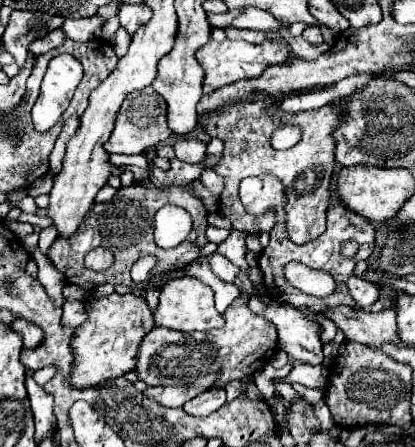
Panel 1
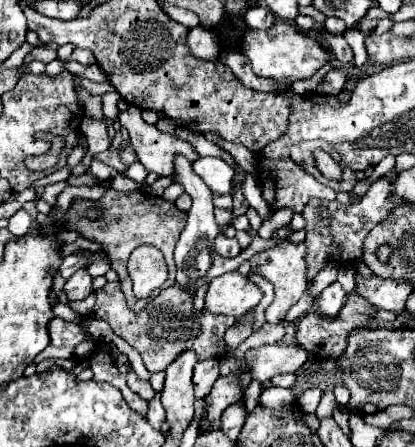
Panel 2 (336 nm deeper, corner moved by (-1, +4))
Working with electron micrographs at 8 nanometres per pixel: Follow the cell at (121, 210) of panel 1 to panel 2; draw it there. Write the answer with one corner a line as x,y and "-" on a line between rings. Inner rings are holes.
109,188
103,198
99,200
83,200
77,198
71,202
71,208
67,210
67,230
75,230
79,232
83,238
87,238
89,242
97,242
101,244
103,252
107,254
107,258
111,260
111,268
119,274
119,282
121,282
121,292
127,298
127,304
133,312
141,312
147,303
153,298
147,299
135,298
133,290
131,290
131,280
127,274
127,258
129,254
141,246
141,244
153,244
155,248
159,248
165,256
165,262
169,270
169,277
161,289
167,288
175,284
176,266
173,264
173,248
175,242
181,234
181,230
187,224
187,212
179,210
173,202
163,200
161,196
155,194
147,194
147,192
119,192
-
91,204
99,204
99,208
103,208
103,216
99,216
99,220
87,220
87,216
83,216
83,212
87,212
87,208
91,208

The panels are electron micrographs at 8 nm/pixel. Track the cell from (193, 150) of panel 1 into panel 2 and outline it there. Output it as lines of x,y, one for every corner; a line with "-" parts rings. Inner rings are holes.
199,158
193,162
195,174
203,178
203,182
211,188
213,194
229,194
233,168
221,158

